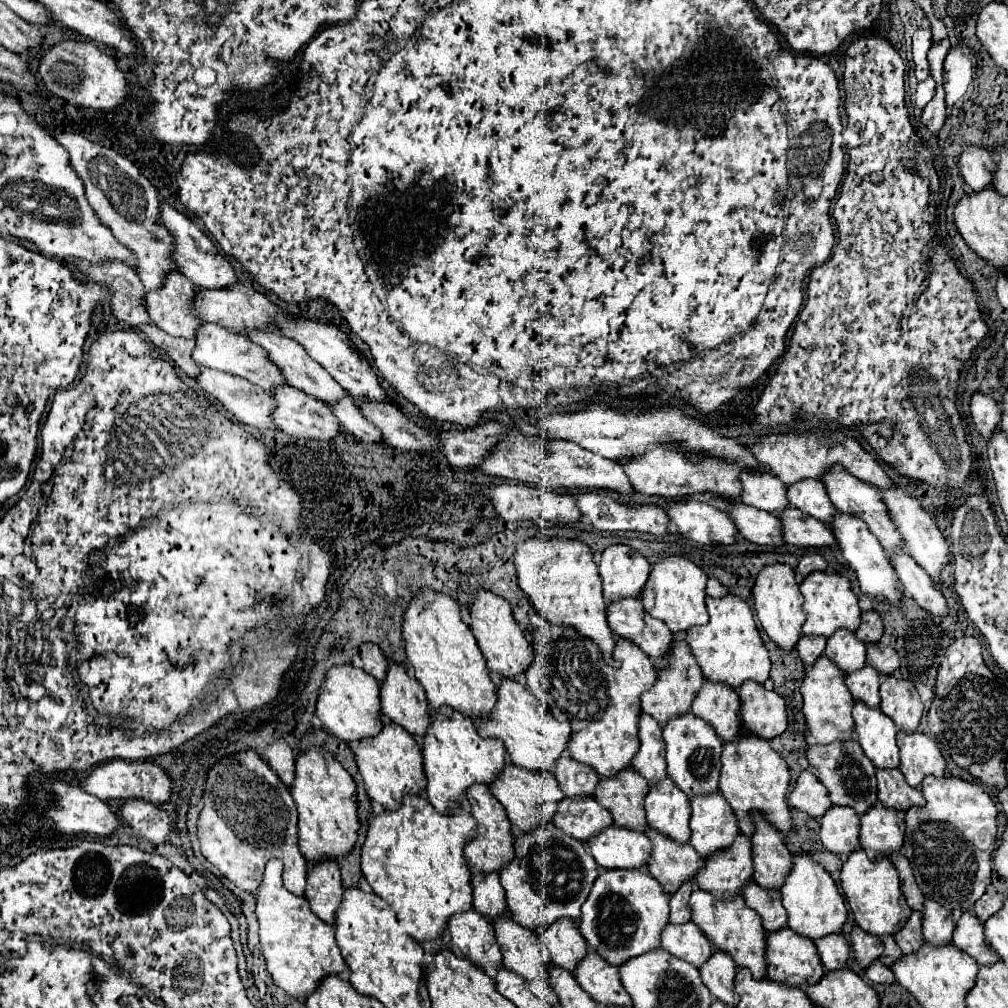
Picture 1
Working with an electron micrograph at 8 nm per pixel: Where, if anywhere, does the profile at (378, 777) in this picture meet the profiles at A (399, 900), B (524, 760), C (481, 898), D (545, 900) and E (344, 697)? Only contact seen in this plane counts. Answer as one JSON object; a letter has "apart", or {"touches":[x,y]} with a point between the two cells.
{"A":{"touches":[402,797]},"B":"apart","C":"apart","D":"apart","E":{"touches":[372,735]}}

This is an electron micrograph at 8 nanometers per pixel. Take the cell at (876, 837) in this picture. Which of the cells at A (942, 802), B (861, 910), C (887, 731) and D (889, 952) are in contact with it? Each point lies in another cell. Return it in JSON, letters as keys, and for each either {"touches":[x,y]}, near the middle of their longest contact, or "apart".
{"A":{"touches":[904,831]},"B":{"touches":[872,857]},"C":"apart","D":"apart"}

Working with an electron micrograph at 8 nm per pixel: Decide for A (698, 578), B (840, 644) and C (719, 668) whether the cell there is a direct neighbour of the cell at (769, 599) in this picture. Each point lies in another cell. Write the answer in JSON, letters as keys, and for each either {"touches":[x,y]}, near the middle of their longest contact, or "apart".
{"A":"apart","B":"apart","C":{"touches":[753,610]}}

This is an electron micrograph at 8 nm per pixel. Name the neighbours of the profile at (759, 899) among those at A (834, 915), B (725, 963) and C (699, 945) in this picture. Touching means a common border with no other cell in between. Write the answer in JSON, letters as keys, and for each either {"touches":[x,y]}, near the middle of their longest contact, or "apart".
{"A":{"touches":[783,907]},"B":"apart","C":"apart"}

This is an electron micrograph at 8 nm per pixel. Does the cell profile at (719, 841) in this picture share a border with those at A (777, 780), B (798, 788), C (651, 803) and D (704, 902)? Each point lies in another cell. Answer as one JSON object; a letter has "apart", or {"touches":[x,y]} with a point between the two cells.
{"A":{"touches":[730,808]},"B":"apart","C":{"touches":[689,819]},"D":"apart"}

